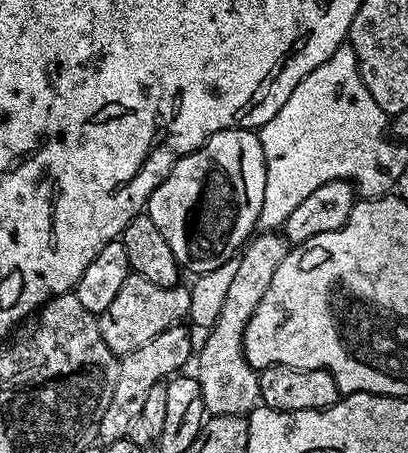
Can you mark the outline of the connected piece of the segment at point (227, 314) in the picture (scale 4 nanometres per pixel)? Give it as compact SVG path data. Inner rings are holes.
M258 232L247 241L236 258L236 272L228 293L224 296L224 308L220 308L220 316L214 326L209 327L206 343L201 343L196 354L198 371L196 377L200 384L202 399L206 405L207 415L241 414L249 415L259 405L258 371L253 370L242 351L244 328L256 304L268 292L268 284L272 284L272 275L280 268L280 260L284 260L288 243L281 233Z

